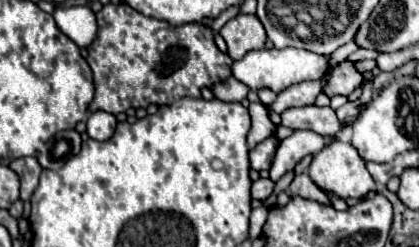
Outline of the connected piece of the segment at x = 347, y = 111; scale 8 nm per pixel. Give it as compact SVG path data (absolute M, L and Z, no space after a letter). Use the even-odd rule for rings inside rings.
M365 73L365 77L367 77L369 81L365 83L363 93L361 93L357 99L353 99L353 101L349 101L349 103L345 103L343 107L337 109L337 117L339 117L339 121L343 123L343 129L351 127L351 123L353 123L353 121L357 119L357 115L359 115L359 109L361 109L363 105L367 105L369 99L373 97L373 91L371 91L371 79L373 79L373 73Z

